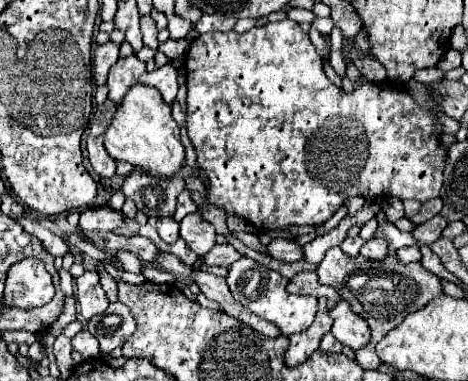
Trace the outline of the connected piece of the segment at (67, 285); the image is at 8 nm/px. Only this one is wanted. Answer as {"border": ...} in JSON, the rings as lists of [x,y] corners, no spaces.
{"border":[[[60,269],[60,285],[68,297],[74,297],[74,279],[66,269]]]}

